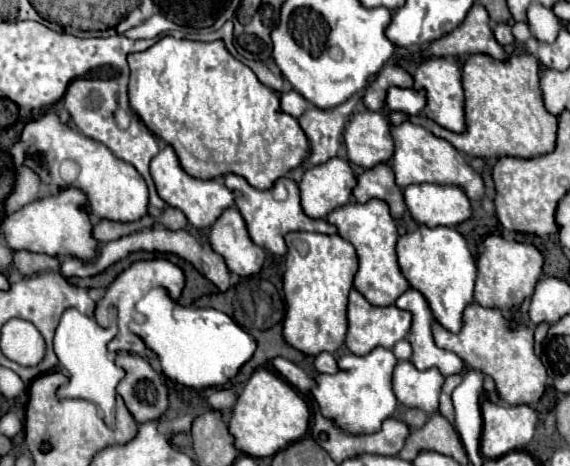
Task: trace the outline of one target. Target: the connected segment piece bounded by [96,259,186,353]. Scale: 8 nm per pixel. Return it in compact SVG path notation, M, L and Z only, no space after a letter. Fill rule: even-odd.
M168 259L138 261L138 263L130 265L126 271L122 271L122 273L114 279L114 283L108 287L108 291L106 291L104 299L102 299L102 301L98 303L98 307L96 307L96 321L98 321L102 327L110 327L108 309L110 309L110 307L114 307L114 309L116 309L118 333L116 333L116 337L110 341L108 351L112 351L112 353L118 353L118 351L134 353L134 351L138 349L138 347L136 347L136 343L140 345L140 339L138 339L138 337L134 337L134 335L128 331L128 325L130 325L132 321L142 323L142 315L140 315L140 313L136 313L136 303L144 297L144 293L148 293L148 291L150 291L150 289L154 289L154 287L166 287L166 289L170 291L170 295L172 295L174 299L178 299L178 297L180 297L180 293L182 293L182 289L184 289L184 283L186 283L184 271L182 271L178 265L174 265L172 261L168 261Z

